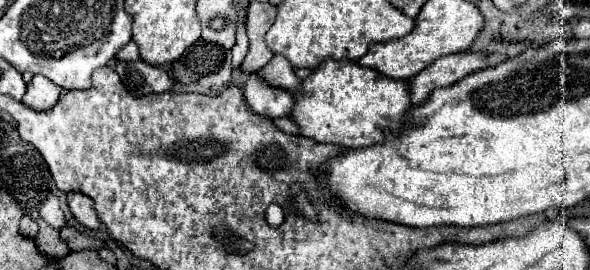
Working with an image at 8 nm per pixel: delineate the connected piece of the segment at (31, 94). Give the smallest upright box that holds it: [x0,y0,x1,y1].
[22,74,60,110]

